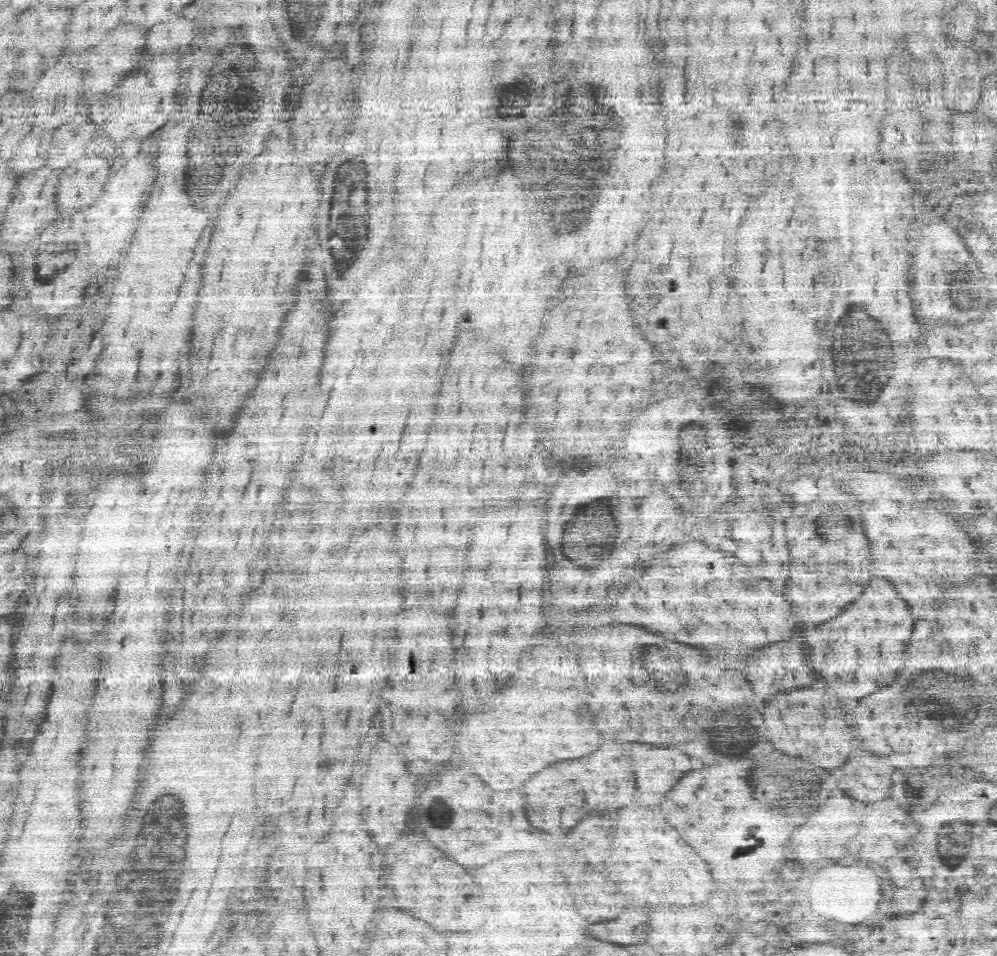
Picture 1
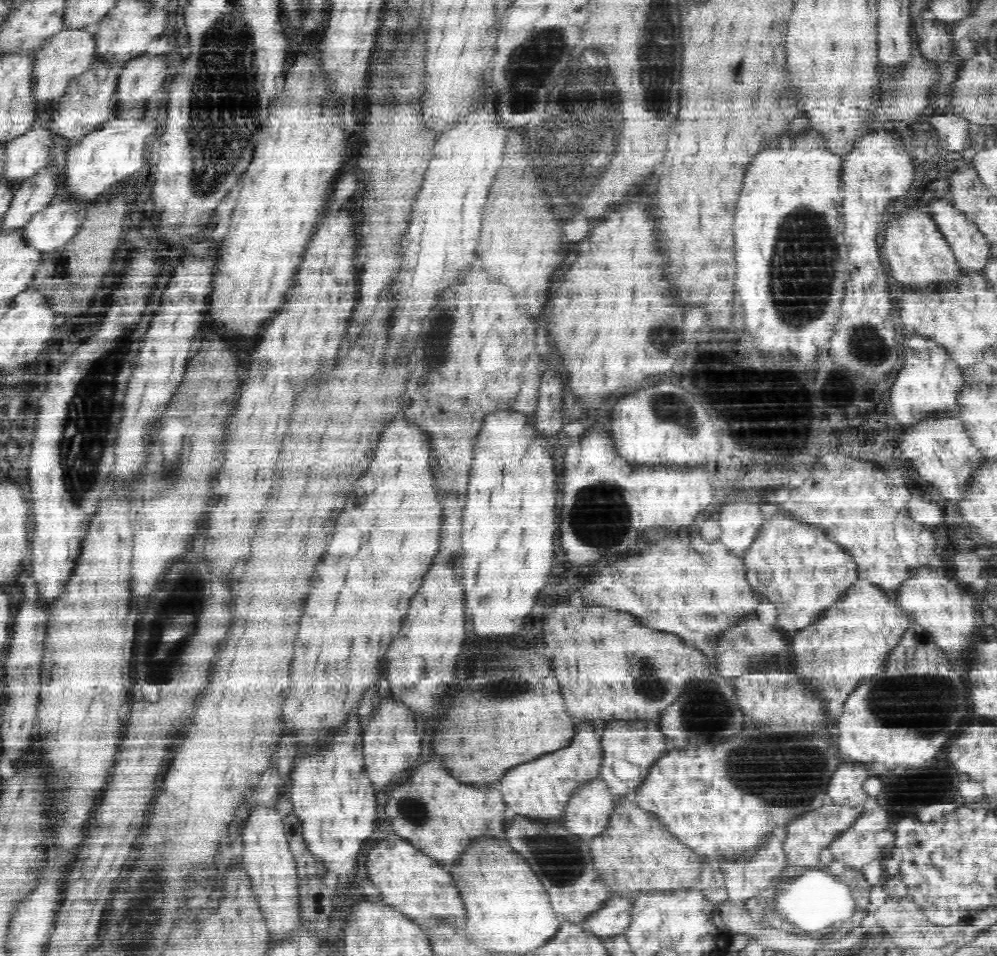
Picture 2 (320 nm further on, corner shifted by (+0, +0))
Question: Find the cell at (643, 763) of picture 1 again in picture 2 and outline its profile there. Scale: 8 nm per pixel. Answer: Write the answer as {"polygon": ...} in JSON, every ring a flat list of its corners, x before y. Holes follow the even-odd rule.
{"polygon":[[616,722,616,726,608,726,606,730,601,730,604,734,603,738,603,768,601,769,601,780,615,798,632,798,642,788,646,776,650,774,650,768,656,764,656,760,660,760,662,756,666,756,668,748,666,748,666,738,664,734,658,730,658,726,654,726,652,722]]}

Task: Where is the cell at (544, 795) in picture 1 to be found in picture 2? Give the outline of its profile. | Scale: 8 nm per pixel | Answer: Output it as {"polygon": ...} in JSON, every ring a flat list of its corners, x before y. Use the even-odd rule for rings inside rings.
{"polygon":[[590,726,580,728,580,734,576,734,572,744,556,754,548,754,544,758,538,758,536,762,528,762,524,766,516,766,512,774,504,776,502,782,498,782,498,790,504,794,508,806,508,820,516,816,542,820,544,824,550,824,552,820,558,820,571,800,584,786,590,786,601,778,604,755,603,738,601,730,592,730]]}

